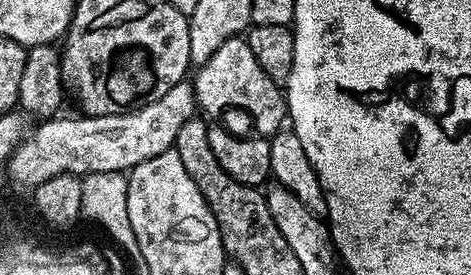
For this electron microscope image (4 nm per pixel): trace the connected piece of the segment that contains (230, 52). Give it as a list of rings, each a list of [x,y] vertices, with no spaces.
[[[241,35],[228,38],[228,42],[224,42],[216,54],[212,54],[212,58],[205,60],[193,73],[192,83],[197,107],[201,111],[203,108],[207,117],[218,118],[225,108],[239,108],[254,119],[253,131],[267,138],[287,123],[286,98],[279,81],[264,74],[256,62],[256,54],[252,54],[248,42]]]

